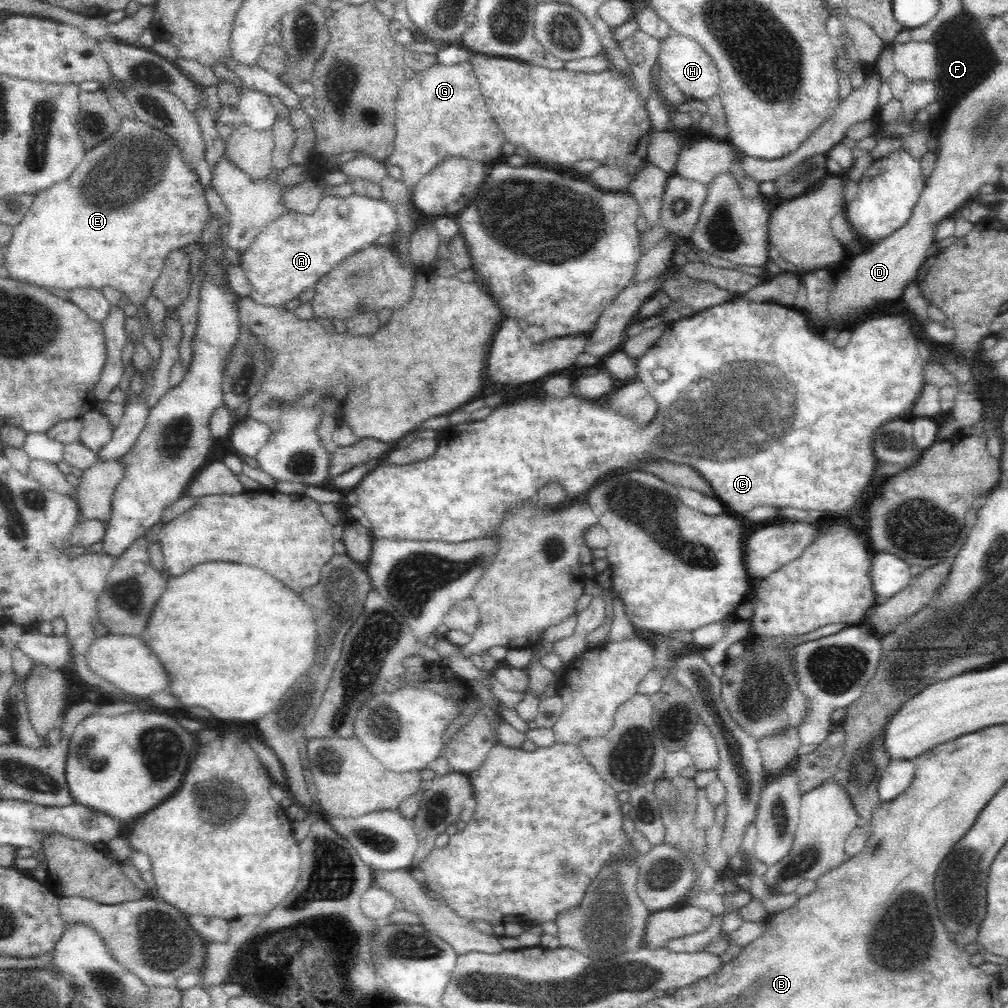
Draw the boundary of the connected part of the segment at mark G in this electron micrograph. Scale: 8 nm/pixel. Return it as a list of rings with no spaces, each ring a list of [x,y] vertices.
[[[469,62],[444,66],[436,63],[426,70],[414,74],[412,80],[406,80],[400,88],[395,100],[395,127],[393,153],[384,162],[401,168],[401,181],[410,192],[421,178],[428,174],[439,162],[451,156],[466,157],[472,161],[490,163],[494,158],[502,156],[501,147],[506,143],[506,137],[496,124],[491,112],[487,109],[486,100]]]

